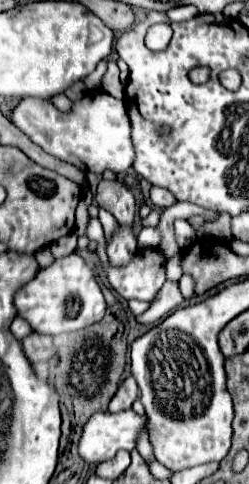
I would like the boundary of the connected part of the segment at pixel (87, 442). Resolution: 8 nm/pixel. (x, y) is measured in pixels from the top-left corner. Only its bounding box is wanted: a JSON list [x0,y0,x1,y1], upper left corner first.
[79,409,149,463]

